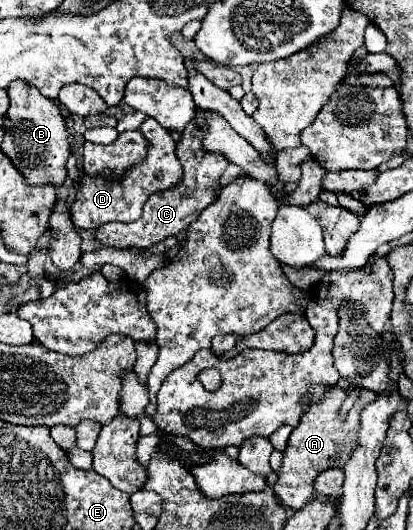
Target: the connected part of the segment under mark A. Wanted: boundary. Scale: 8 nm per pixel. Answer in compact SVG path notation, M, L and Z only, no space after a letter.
M342 387L328 389L322 403L310 405L310 409L300 419L300 425L290 433L288 447L284 449L284 457L282 457L282 467L278 471L278 481L272 487L272 491L276 493L276 497L280 499L280 503L284 507L296 511L316 495L314 479L318 477L318 473L332 467L332 457L336 457L336 453L340 453L338 467L342 469L342 463L348 461L348 457L352 455L352 449L356 449L356 429L360 429L360 423L358 423L360 405L368 405L368 401L372 401L372 397L376 397L376 393L372 393L368 389L360 389L360 401L356 401L356 405L348 413L346 421L340 421L336 417L336 409L340 409L340 401L344 401Z

